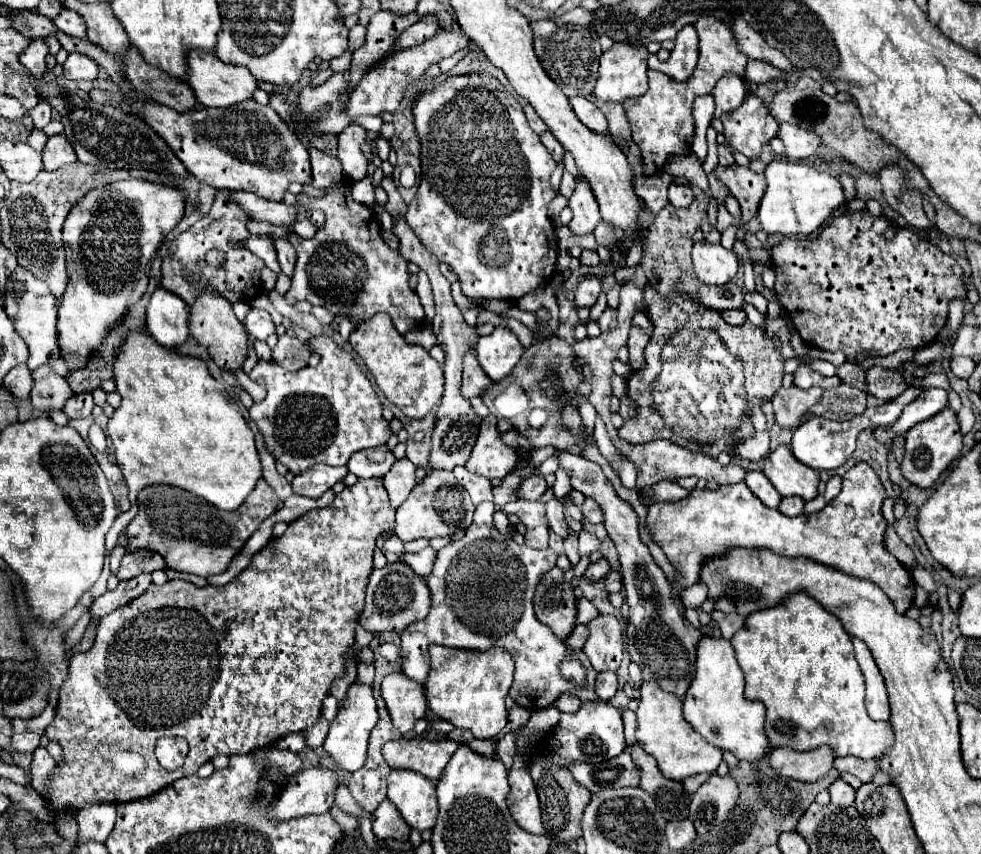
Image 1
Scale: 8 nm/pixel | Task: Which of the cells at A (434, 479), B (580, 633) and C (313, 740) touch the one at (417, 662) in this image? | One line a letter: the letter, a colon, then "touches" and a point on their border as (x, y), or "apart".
A: touches (472, 519)
B: touches (570, 647)
C: apart

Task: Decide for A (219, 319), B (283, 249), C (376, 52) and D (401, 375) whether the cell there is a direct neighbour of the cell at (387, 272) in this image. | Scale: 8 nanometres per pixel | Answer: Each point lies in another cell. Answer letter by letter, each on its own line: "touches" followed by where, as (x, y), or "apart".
A: apart
B: touches (295, 255)
C: apart
D: touches (388, 316)

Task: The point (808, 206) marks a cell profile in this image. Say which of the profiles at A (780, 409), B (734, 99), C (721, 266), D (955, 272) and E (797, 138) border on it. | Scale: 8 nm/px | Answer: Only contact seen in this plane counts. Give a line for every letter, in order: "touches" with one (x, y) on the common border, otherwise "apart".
A: apart
B: apart
C: apart
D: touches (808, 236)
E: touches (793, 161)

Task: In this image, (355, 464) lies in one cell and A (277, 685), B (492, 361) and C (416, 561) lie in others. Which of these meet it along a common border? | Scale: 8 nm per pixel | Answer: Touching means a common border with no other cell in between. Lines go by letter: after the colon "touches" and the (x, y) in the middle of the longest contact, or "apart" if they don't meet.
A: touches (370, 478)
B: apart
C: apart

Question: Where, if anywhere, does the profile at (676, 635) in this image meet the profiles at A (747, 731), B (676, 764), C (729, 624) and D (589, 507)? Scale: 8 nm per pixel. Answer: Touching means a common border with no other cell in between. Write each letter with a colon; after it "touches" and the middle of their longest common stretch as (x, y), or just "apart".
A: touches (694, 665)
B: touches (662, 689)
C: apart
D: touches (598, 506)

